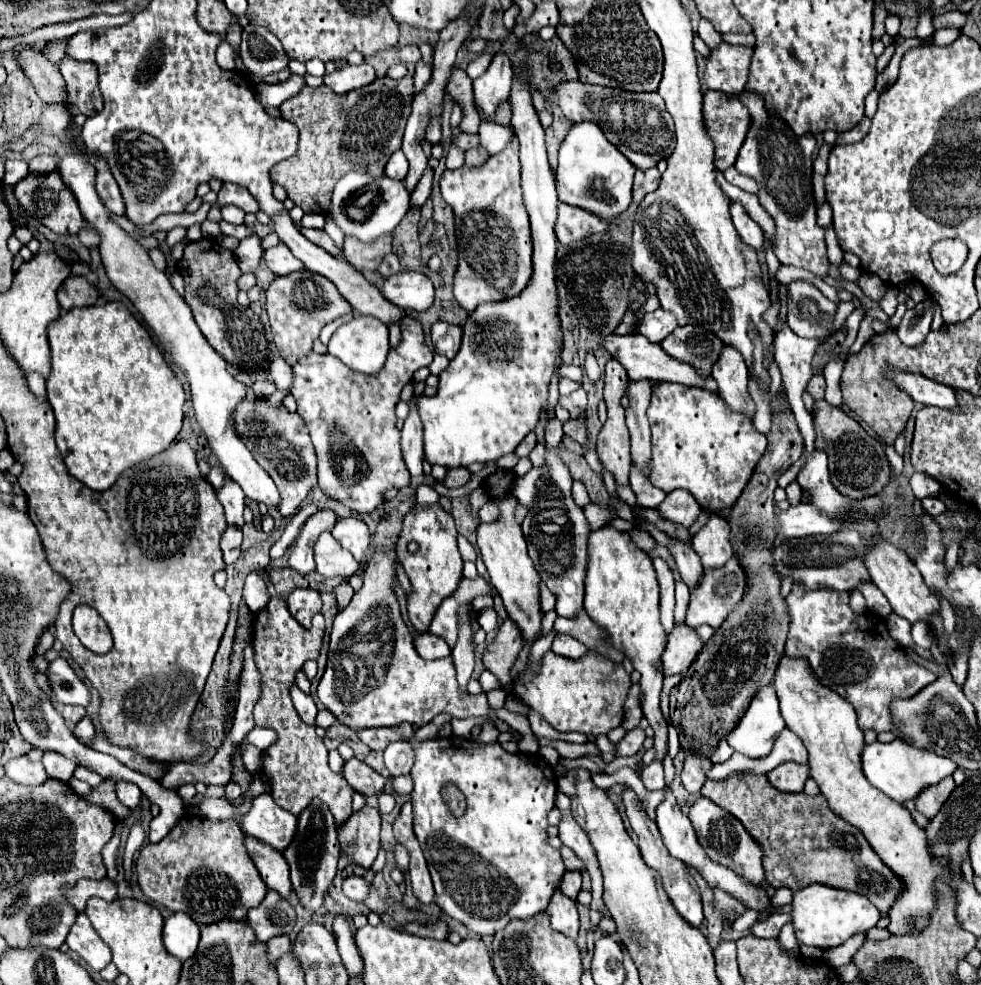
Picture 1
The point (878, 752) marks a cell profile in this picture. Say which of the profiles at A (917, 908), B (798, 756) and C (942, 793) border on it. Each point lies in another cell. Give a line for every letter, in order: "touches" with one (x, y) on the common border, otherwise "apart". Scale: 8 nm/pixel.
A: touches (872, 784)
B: apart
C: touches (931, 786)

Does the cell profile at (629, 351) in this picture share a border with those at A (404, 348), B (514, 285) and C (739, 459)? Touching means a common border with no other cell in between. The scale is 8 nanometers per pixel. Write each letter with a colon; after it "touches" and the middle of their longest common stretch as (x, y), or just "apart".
A: apart
B: apart
C: touches (691, 386)

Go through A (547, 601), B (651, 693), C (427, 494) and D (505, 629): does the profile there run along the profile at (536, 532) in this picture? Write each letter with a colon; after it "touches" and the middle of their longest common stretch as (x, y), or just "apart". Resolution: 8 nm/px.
A: touches (551, 592)
B: touches (585, 570)
C: apart
D: apart

